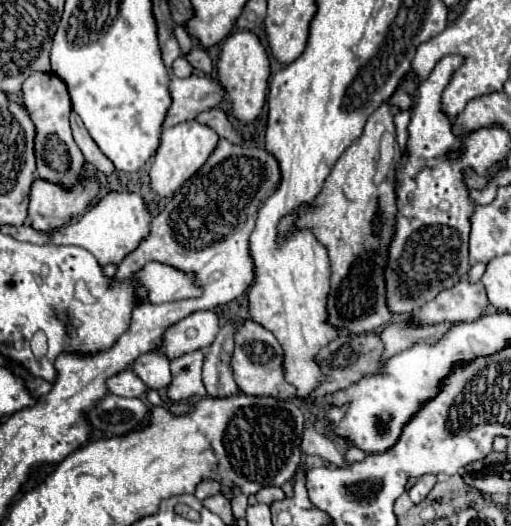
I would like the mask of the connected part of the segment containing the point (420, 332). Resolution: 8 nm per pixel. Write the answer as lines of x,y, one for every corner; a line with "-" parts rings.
401,317
393,319
391,323
387,323
379,331
381,343
385,347
383,359
389,359
395,353
401,353
403,349
409,349
411,345
417,345
417,343
439,341
439,337
443,337
443,333
449,327
451,327
451,323
439,323
439,325
427,325
427,327
411,327

